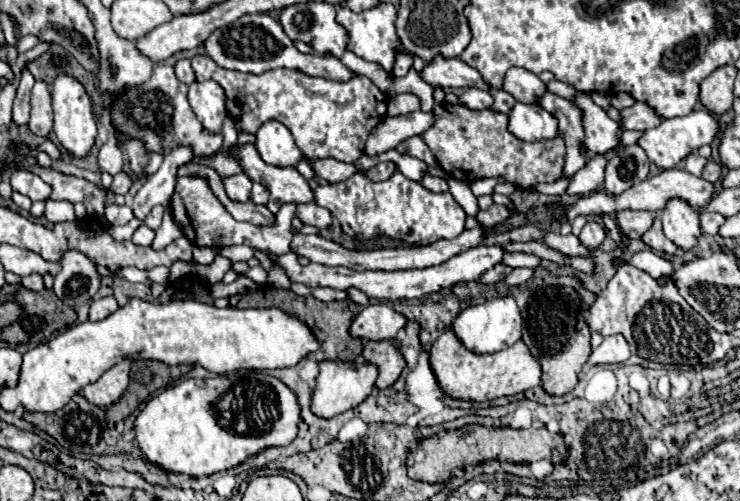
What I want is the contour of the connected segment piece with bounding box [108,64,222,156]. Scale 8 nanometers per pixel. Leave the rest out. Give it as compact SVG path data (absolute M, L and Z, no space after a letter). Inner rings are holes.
M158 64L154 66L152 78L146 84L124 92L124 96L120 96L116 104L112 104L108 114L120 136L144 140L148 152L168 154L172 148L188 144L194 148L196 156L214 154L222 146L222 134L204 132L204 126L200 124L200 120L196 120L196 114L188 104L186 92L188 86L176 78L174 68L168 64Z

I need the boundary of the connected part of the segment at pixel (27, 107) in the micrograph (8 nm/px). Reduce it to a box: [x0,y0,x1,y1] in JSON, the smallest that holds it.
[12,70,34,126]

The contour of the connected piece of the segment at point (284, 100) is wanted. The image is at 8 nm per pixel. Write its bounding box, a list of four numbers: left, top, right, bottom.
[192,54,388,162]

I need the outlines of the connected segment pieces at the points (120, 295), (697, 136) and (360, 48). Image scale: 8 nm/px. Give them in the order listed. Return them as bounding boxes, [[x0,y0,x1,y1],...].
[[112,278,152,306],[638,110,720,168],[338,4,400,72]]

